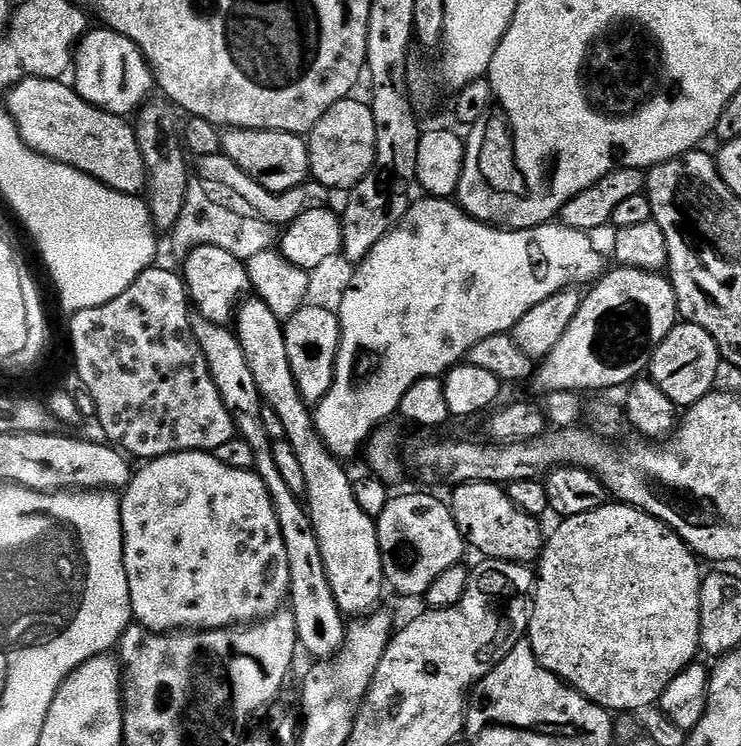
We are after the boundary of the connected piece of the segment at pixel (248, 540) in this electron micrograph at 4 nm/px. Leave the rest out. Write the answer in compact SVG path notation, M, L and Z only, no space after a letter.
M175 452L169 456L160 456L156 460L149 460L143 465L144 468L135 473L128 487L123 489L120 500L120 517L122 518L122 530L124 531L124 565L126 566L126 578L130 586L130 602L132 603L132 615L135 623L151 628L153 632L170 632L173 630L207 630L210 628L230 628L233 626L243 626L251 624L257 620L265 620L267 616L272 616L281 611L282 605L288 600L288 583L290 582L290 566L286 562L286 546L282 542L282 530L278 530L278 514L274 514L274 506L262 478L257 476L255 471L230 470L218 462L218 458L211 452Z

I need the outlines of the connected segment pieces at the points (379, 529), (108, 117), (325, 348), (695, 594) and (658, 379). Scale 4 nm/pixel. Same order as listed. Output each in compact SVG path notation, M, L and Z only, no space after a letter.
M424 492L393 495L376 520L376 533L387 587L404 596L427 594L439 576L463 561L460 559L466 549L466 541L454 522L451 507Z
M23 80L22 83L8 89L6 99L8 99L6 111L11 114L13 122L18 126L20 136L39 156L77 168L90 178L102 182L106 187L125 192L127 196L145 191L146 173L142 150L135 127L131 123L128 125L129 121L125 117L115 116L103 108L86 102L76 93L75 87L68 85L67 88L60 80Z
M300 307L293 316L283 321L286 338L286 358L290 358L290 370L302 398L310 406L319 404L330 390L336 373L336 355L340 349L340 318L321 307Z
M605 502L598 510L590 514L569 516L559 521L560 525L547 537L546 543L538 557L540 572L534 576L534 595L530 600L530 615L526 639L532 645L536 661L546 670L550 670L561 680L572 685L588 700L601 704L613 713L639 713L641 709L653 707L659 701L660 695L670 686L672 679L683 668L688 667L697 659L700 652L700 572L701 561L695 552L684 543L677 532L662 523L657 516L634 508L630 504Z
M677 322L652 354L650 378L658 386L658 390L662 390L662 394L666 394L666 398L670 398L670 402L676 404L677 409L687 410L717 387L716 375L720 372L720 364L722 365L722 357L716 340L710 333L702 330L702 326L697 324Z

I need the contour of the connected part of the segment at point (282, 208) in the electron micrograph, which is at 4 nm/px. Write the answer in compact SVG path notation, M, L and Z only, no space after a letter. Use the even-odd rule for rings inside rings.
M223 151L210 158L199 158L197 165L194 168L195 175L203 182L210 198L240 215L255 216L273 226L287 226L294 222L294 218L306 214L306 210L327 208L330 204L329 189L315 182L305 182L285 192L266 190L266 186L254 182L246 170L238 170L238 166L234 166L234 162L230 162Z

